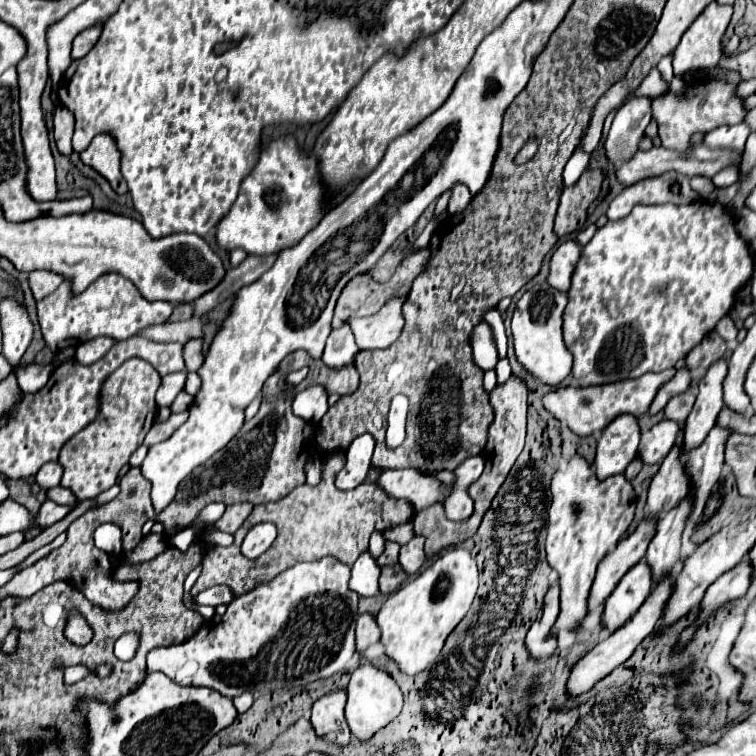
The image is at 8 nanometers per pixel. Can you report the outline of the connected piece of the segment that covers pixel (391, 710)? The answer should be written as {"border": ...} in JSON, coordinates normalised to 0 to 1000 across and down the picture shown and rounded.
{"border":[[[478,878],[467,892],[459,905],[459,934],[456,934],[456,950],[462,955],[464,968],[475,979],[491,976],[499,966],[512,960],[533,934],[533,918],[525,902],[517,897],[517,892],[496,884],[493,878]]]}

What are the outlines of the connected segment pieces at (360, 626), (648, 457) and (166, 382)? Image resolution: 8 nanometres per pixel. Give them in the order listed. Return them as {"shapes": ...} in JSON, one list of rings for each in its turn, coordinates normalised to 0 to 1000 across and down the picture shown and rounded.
{"shapes":[[[[478,812],[472,817],[472,862],[483,862],[483,857],[499,849],[504,841],[499,820],[493,812]]],[[[874,556],[872,561],[866,561],[861,566],[864,571],[864,579],[848,590],[845,601],[851,606],[853,614],[866,614],[866,611],[874,611],[885,598],[888,593],[893,590],[893,582],[898,577],[898,561],[890,558],[890,556]]],[[[234,492],[234,495],[224,495],[216,500],[205,522],[205,530],[210,540],[228,534],[234,521],[242,516],[245,500],[247,500],[247,492]]]]}

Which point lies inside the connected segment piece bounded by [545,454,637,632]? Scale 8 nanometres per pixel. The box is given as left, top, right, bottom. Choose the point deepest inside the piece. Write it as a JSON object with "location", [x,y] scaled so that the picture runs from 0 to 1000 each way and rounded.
{"location":[778,683]}

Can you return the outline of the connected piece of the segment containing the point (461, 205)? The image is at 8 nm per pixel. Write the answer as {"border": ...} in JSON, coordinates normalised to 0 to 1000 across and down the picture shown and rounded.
{"border":[[[599,243],[597,249],[594,249],[594,254],[597,254],[597,262],[594,262],[594,275],[591,275],[591,280],[594,283],[607,283],[607,280],[612,280],[615,275],[618,275],[618,270],[623,267],[623,254],[620,254],[620,249],[615,246],[615,243]]]}

